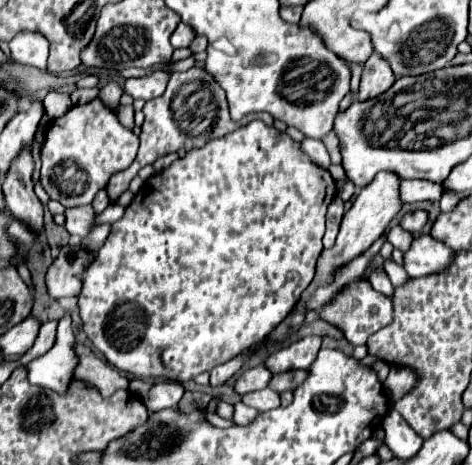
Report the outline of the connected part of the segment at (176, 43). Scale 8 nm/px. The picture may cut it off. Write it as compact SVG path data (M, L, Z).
M179 23L171 35L171 45L173 47L189 47L193 37L195 37L195 33L191 31L191 27L187 27L185 23Z

